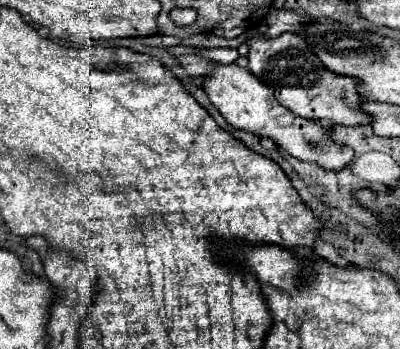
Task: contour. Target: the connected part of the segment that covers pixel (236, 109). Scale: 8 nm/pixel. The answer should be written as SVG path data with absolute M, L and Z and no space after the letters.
M216 62L216 66L210 66L208 74L204 76L202 88L208 94L210 102L226 118L226 122L230 122L240 130L246 130L258 136L268 136L298 160L316 162L326 170L340 170L346 164L350 164L350 160L354 158L352 148L336 146L318 122L310 118L300 118L292 114L288 108L284 108L282 104L278 104L278 100L274 98L268 86L264 86L252 72L236 66L234 62L232 64Z

